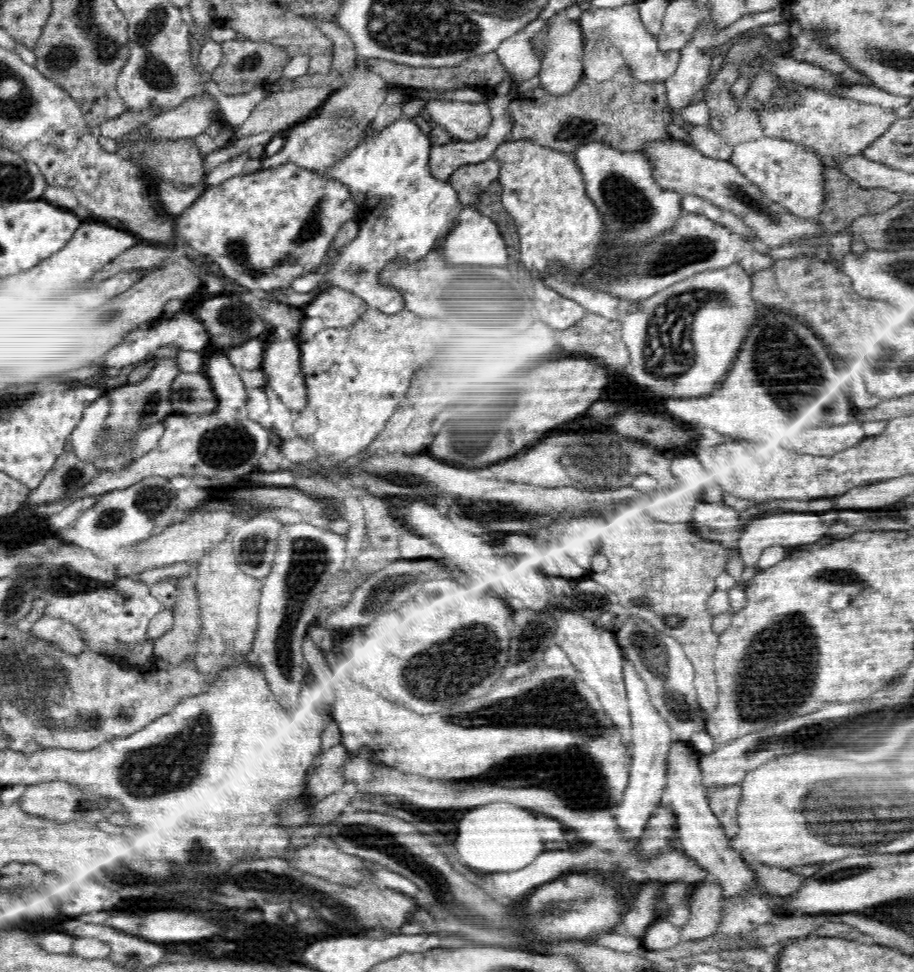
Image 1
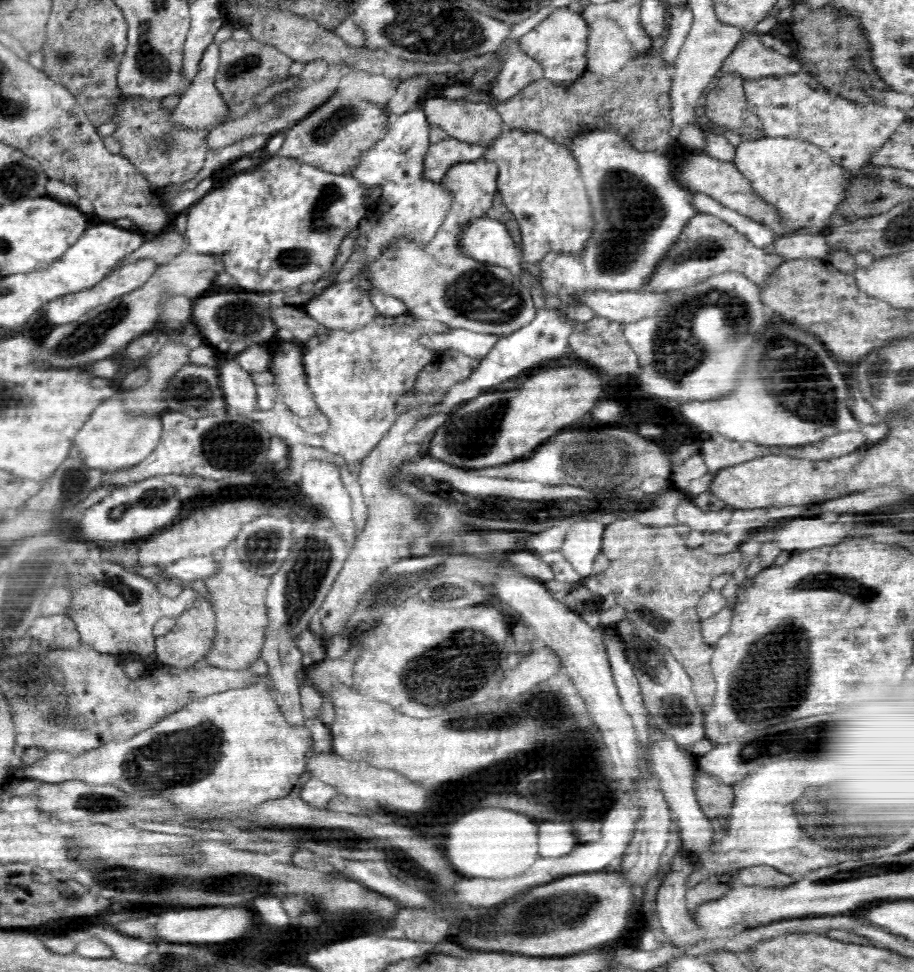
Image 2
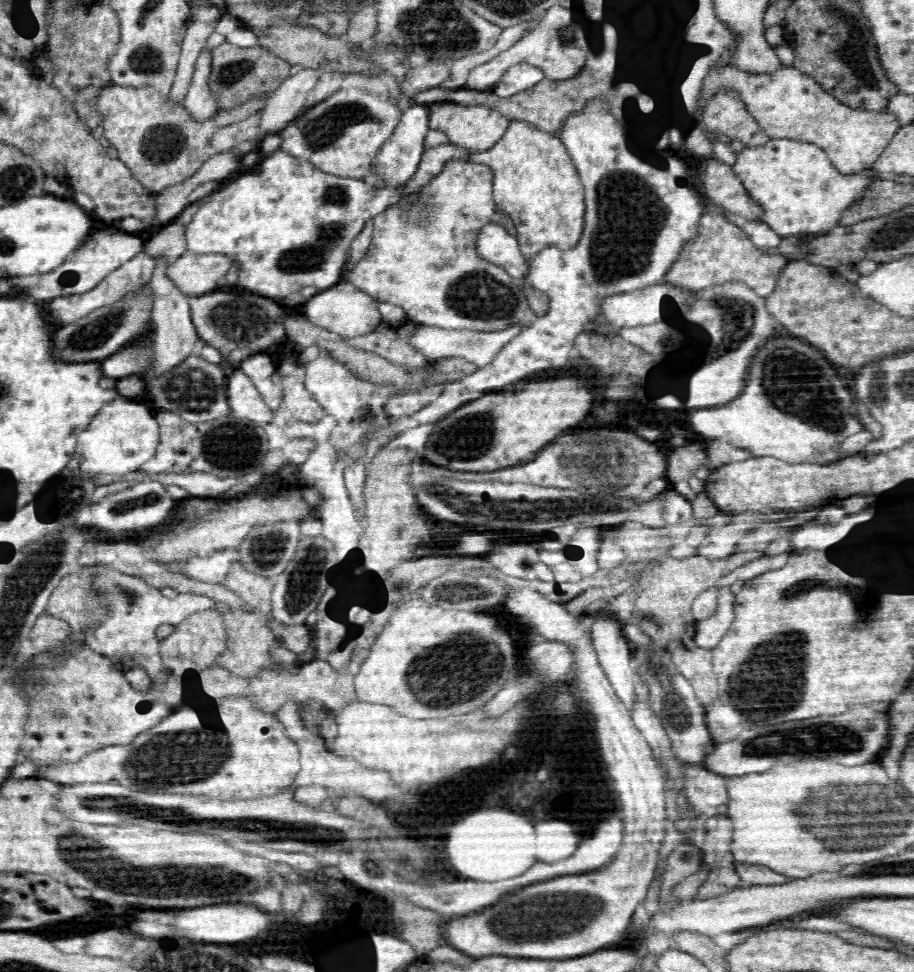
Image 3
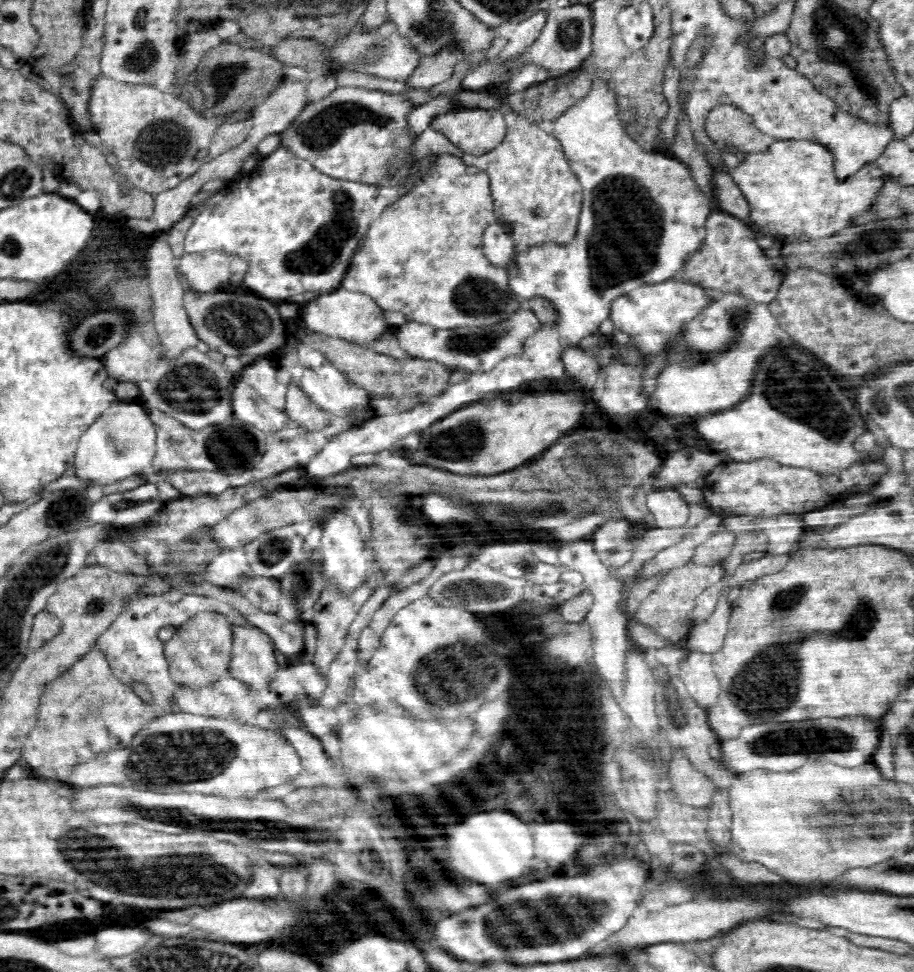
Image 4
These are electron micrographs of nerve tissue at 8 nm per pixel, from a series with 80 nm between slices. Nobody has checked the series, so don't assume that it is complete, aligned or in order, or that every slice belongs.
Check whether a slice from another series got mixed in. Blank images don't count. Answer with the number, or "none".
none

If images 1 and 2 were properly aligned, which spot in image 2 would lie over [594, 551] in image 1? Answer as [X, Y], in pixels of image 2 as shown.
[590, 555]

